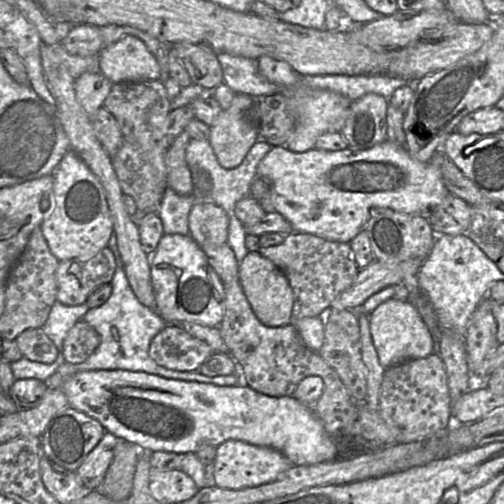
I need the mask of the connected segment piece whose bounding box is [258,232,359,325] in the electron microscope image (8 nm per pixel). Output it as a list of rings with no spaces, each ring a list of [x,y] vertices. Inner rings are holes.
[[[293,232],[279,245],[259,247],[258,252],[271,260],[287,277],[293,292],[290,324],[301,318],[324,316],[331,303],[355,281],[357,267],[348,243],[326,240],[316,235]]]

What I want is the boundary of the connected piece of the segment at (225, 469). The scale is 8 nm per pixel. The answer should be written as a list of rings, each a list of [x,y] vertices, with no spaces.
[[[227,440],[216,447],[213,461],[214,486],[230,490],[259,486],[275,480],[291,466],[293,465],[273,448]]]

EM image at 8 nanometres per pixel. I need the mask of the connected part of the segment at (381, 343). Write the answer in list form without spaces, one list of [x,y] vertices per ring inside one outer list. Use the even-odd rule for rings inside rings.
[[[392,297],[377,306],[368,319],[373,344],[385,370],[403,361],[425,358],[436,352],[434,336],[421,320],[416,308],[408,301]]]

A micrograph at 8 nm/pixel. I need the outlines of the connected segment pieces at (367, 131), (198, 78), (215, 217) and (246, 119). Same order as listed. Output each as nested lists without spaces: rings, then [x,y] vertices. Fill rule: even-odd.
[[[374,93],[352,101],[341,130],[350,149],[366,150],[387,140],[388,99]]]
[[[177,43],[170,45],[186,69],[192,83],[214,89],[223,83],[223,71],[218,54],[203,44]]]
[[[211,202],[195,204],[189,213],[189,235],[200,247],[227,243],[229,216]]]
[[[236,93],[231,105],[210,125],[209,143],[219,164],[225,169],[239,166],[259,140],[257,118],[252,116],[255,98]]]

